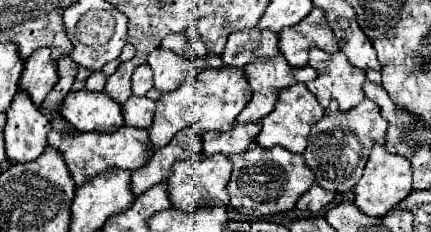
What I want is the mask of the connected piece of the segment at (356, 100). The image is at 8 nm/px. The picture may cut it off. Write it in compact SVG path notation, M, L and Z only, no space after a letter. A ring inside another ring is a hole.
M312 48L308 64L316 68L318 78L308 82L306 88L316 96L322 108L328 108L330 100L336 100L340 110L346 112L364 100L362 82L366 80L366 74L352 66L342 52L328 54Z

